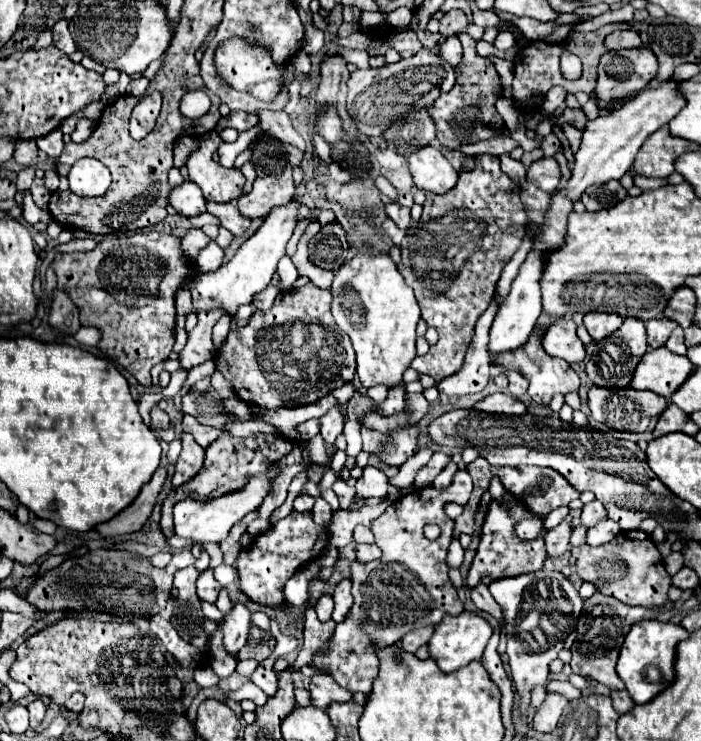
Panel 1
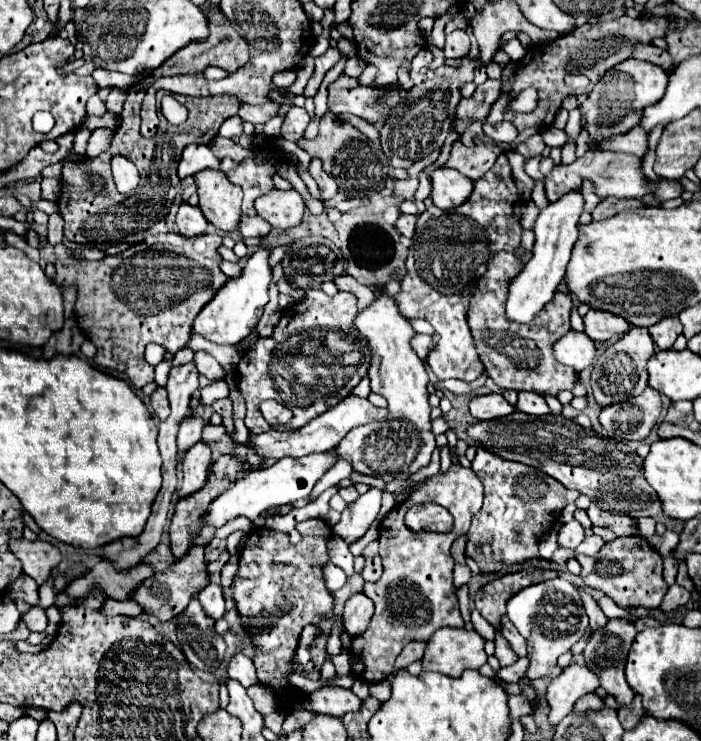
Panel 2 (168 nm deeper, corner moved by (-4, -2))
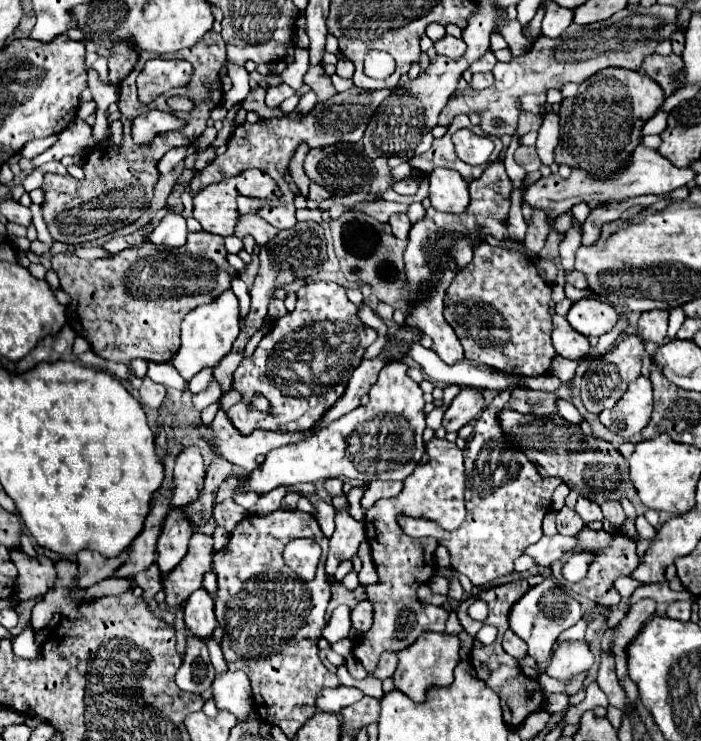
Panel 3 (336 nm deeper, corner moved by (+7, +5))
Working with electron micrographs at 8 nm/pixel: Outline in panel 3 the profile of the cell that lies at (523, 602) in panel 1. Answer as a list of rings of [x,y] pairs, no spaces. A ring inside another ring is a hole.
[[[546,578],[542,584],[534,586],[530,592],[520,598],[510,612],[510,628],[528,644],[528,654],[536,658],[536,662],[546,668],[552,660],[552,646],[558,640],[558,636],[574,626],[582,618],[582,608],[578,600],[568,596],[562,588],[554,584],[552,578]]]

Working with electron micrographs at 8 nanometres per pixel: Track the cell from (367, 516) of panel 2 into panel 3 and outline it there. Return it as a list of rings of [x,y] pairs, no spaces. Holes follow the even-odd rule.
[[[348,510],[336,512],[336,530],[330,538],[330,552],[326,559],[326,572],[328,576],[334,576],[336,568],[344,560],[352,560],[352,556],[358,552],[360,542],[366,540],[364,524],[356,522]]]

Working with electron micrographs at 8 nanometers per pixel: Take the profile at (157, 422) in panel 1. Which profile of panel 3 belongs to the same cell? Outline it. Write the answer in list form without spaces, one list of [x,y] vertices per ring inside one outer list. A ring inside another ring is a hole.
[[[144,376],[144,382],[140,386],[140,396],[142,396],[144,404],[148,404],[150,408],[160,408],[162,400],[166,396],[166,388],[162,384],[152,382],[148,376]]]

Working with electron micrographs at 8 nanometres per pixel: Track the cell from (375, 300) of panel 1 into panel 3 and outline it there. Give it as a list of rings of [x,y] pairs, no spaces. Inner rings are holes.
[[[390,362],[384,366],[384,370],[380,370],[378,374],[378,380],[376,384],[370,388],[370,402],[364,406],[364,408],[356,408],[352,410],[350,414],[344,414],[344,418],[338,418],[336,422],[324,426],[324,430],[320,430],[320,434],[314,434],[312,438],[306,438],[304,442],[296,442],[292,446],[282,446],[282,448],[276,448],[272,452],[268,452],[266,456],[266,462],[260,466],[260,470],[254,470],[250,474],[250,478],[246,480],[246,488],[238,488],[236,492],[242,492],[242,490],[252,490],[256,494],[266,494],[270,492],[272,488],[276,486],[296,486],[296,484],[302,484],[302,482],[316,482],[316,480],[326,480],[326,478],[356,478],[356,480],[364,480],[364,482],[372,482],[372,480],[400,480],[404,482],[408,478],[408,474],[412,474],[412,470],[416,470],[416,466],[420,464],[422,460],[422,454],[424,454],[424,440],[422,440],[422,432],[426,428],[426,414],[424,414],[424,398],[422,398],[422,390],[420,386],[408,378],[406,374],[408,366],[404,362]]]

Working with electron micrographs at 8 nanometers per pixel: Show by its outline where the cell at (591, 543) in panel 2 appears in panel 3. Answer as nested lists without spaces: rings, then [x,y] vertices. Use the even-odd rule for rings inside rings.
[[[562,534],[542,536],[536,544],[528,546],[526,554],[532,556],[538,566],[550,566],[552,562],[560,560],[574,546],[576,546],[576,538],[574,536],[562,536]]]

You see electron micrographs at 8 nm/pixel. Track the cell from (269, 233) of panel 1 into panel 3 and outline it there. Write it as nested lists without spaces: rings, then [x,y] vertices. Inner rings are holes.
[[[232,290],[220,294],[212,304],[198,306],[182,320],[182,346],[172,358],[174,368],[178,374],[188,382],[204,368],[214,368],[232,348],[236,336],[240,332],[240,316],[238,316],[238,298]]]

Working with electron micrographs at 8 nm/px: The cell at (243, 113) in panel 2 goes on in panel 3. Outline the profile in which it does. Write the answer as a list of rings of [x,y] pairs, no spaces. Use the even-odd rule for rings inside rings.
[[[286,84],[272,86],[272,88],[268,88],[266,104],[268,104],[270,108],[276,108],[276,106],[280,106],[286,98],[290,98],[290,96],[294,96],[294,94],[296,94],[296,90],[294,90],[294,88],[290,88],[290,86],[286,86]]]

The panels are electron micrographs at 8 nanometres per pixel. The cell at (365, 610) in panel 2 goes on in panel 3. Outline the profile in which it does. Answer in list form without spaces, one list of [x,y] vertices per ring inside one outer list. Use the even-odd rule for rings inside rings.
[[[368,600],[358,602],[358,606],[352,610],[350,618],[352,618],[352,626],[358,632],[366,632],[372,626],[372,604]]]

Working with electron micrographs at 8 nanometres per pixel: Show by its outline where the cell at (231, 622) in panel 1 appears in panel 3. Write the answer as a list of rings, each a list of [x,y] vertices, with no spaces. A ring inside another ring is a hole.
[[[240,670],[218,674],[212,684],[212,698],[218,710],[228,710],[242,722],[248,720],[254,710],[250,680]]]

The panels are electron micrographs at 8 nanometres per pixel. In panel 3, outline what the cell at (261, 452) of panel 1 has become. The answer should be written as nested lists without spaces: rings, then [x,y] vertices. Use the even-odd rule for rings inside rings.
[[[172,510],[164,522],[162,536],[158,540],[158,558],[156,564],[160,568],[160,574],[168,574],[172,566],[180,564],[180,558],[186,554],[188,538],[192,536],[192,526],[184,518],[180,510]]]

